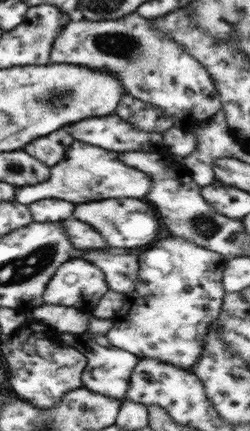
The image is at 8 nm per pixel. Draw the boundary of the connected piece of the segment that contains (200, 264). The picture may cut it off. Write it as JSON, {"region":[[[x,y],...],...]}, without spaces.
{"region":[[[174,236],[156,243],[137,258],[140,263],[140,285],[126,296],[118,315],[111,318],[112,327],[105,336],[111,345],[136,355],[139,360],[158,360],[176,368],[190,370],[202,356],[210,324],[220,315],[225,292],[222,276],[227,260],[220,253]]]}

